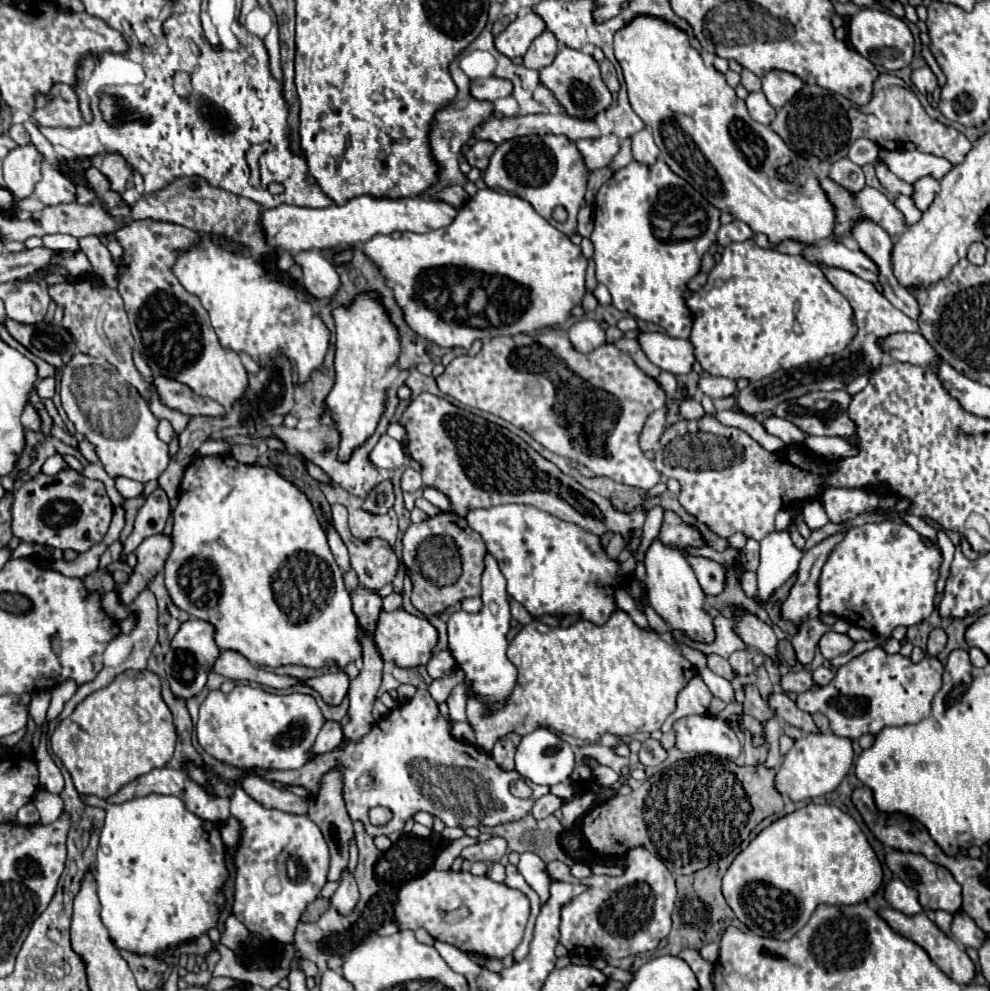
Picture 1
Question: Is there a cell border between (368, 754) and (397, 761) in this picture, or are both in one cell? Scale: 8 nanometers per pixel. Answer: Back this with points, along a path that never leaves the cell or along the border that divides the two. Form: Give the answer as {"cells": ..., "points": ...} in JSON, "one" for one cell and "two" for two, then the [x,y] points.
{"cells":"one","points":[[382,756]]}

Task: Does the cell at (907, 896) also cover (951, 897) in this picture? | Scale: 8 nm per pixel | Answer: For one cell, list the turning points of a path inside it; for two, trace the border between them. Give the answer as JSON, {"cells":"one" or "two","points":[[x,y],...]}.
{"cells":"two","points":[[895,878],[901,879],[908,887],[913,887],[918,891],[919,900],[924,911]]}

